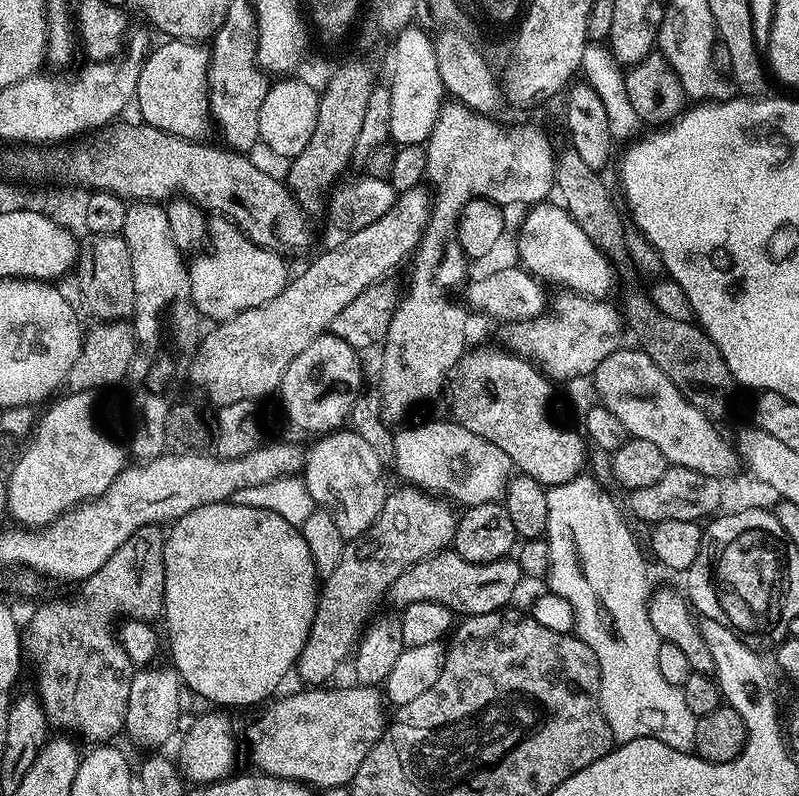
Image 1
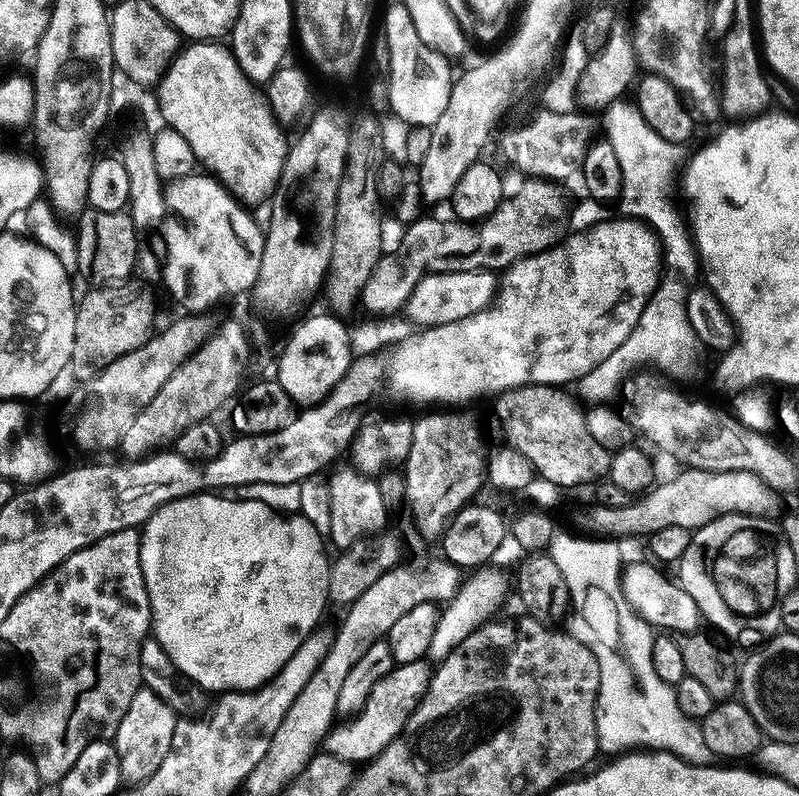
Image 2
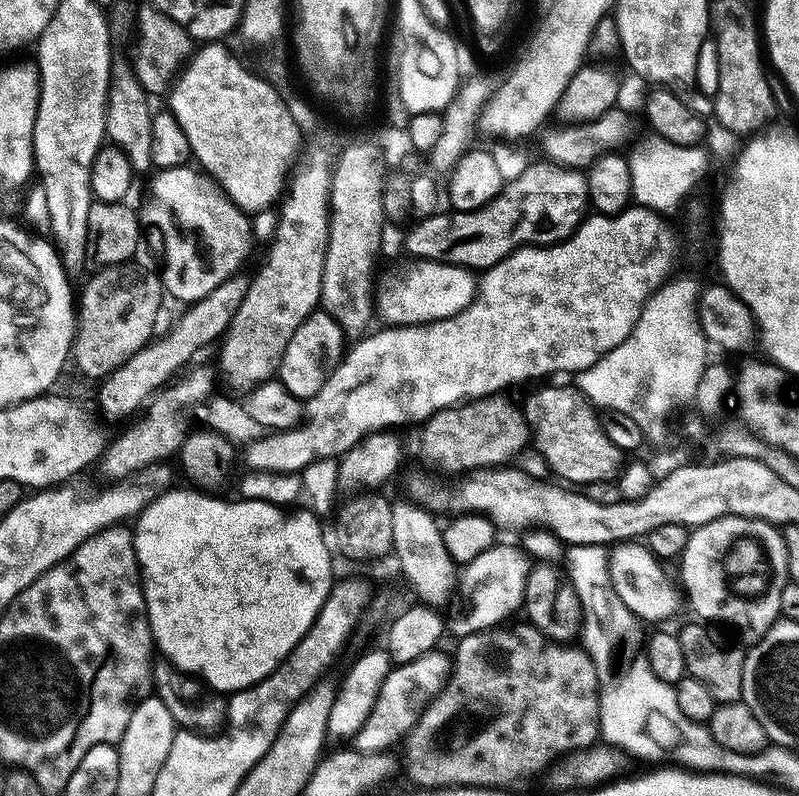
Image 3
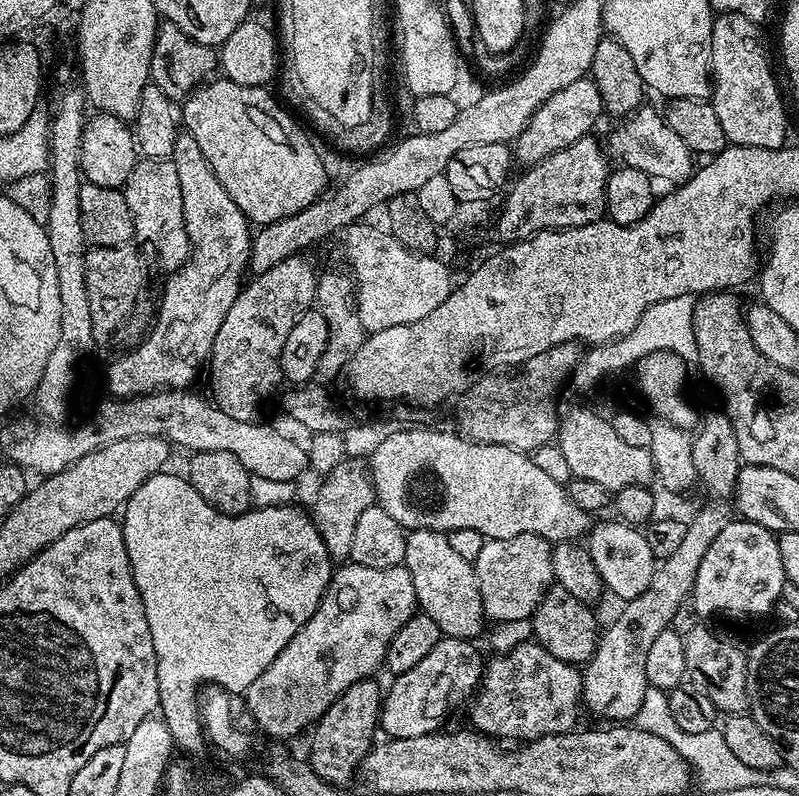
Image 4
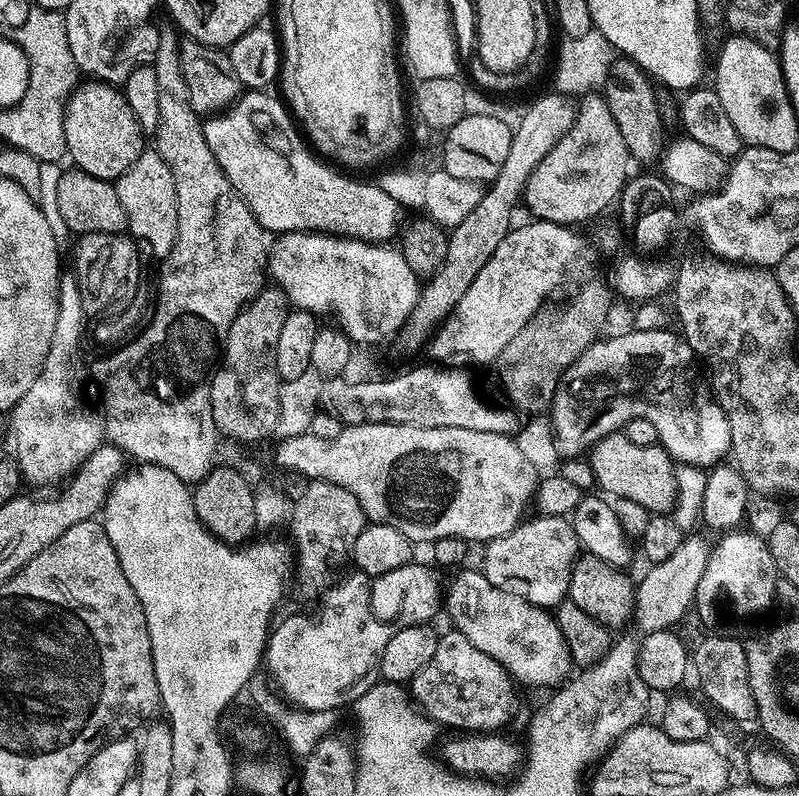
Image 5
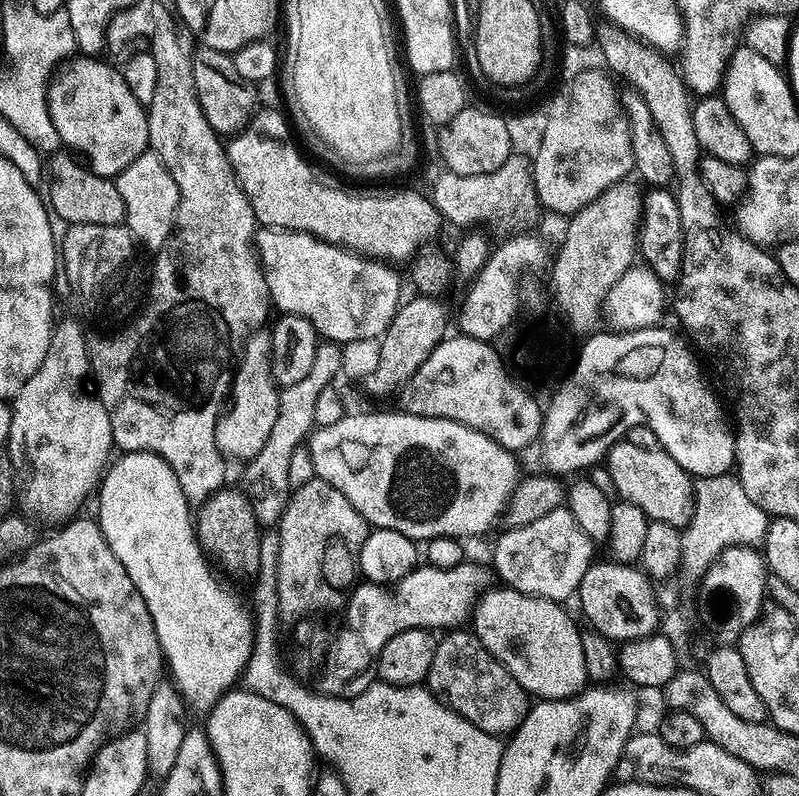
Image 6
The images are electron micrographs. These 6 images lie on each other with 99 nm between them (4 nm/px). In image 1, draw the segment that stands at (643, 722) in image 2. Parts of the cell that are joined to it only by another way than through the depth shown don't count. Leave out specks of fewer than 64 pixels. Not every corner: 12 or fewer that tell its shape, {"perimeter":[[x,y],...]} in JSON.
{"perimeter":[[594,650],[613,741],[696,747],[698,718],[653,652]]}

